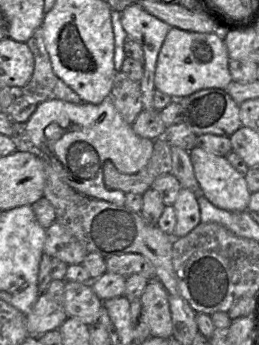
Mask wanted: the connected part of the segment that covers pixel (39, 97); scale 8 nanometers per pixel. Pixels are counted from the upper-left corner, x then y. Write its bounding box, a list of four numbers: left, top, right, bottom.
[16,29,83,104]

